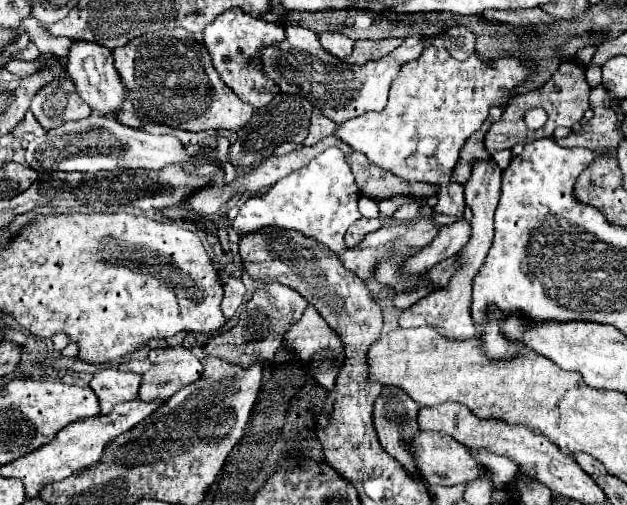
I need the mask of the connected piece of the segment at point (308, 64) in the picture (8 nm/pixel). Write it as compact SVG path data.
M289 26L287 42L263 50L263 70L267 70L269 78L275 78L285 94L307 96L313 106L325 108L323 114L339 124L365 112L381 112L387 106L391 78L399 74L399 66L403 62L409 62L409 58L417 58L427 46L431 46L429 36L411 36L405 38L403 44L391 54L375 62L367 62L365 66L349 66L339 58L329 56L315 32L299 26Z

